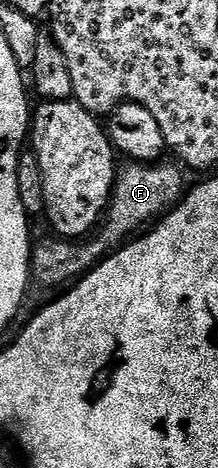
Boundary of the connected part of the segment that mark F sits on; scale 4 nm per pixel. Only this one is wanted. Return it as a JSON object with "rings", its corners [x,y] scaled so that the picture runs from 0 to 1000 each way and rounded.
{"rings":[[[587,348],[573,350],[573,361],[564,355],[537,368],[532,389],[514,393],[514,427],[495,432],[468,479],[431,502],[399,511],[239,511],[257,515],[202,515],[188,524],[179,517],[147,534],[138,560],[138,583],[161,607],[170,600],[174,607],[239,618],[252,609],[307,611],[344,603],[440,573],[477,551],[509,549],[592,509],[693,483],[739,457],[794,444],[839,423],[853,397],[844,378],[826,372],[826,353],[752,350]]]}

